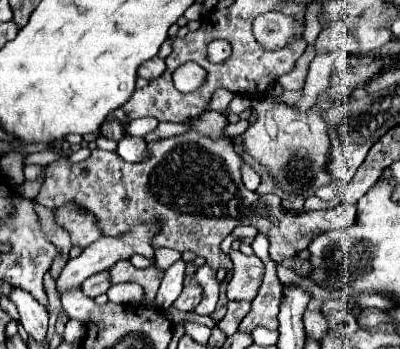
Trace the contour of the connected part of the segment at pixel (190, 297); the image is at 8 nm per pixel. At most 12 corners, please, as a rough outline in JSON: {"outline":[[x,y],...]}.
{"outline":[[186,263],[184,289],[174,307],[194,311],[202,301],[202,287],[194,279],[198,267]]}

